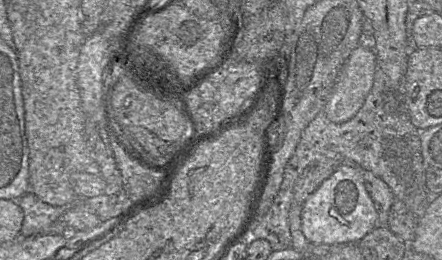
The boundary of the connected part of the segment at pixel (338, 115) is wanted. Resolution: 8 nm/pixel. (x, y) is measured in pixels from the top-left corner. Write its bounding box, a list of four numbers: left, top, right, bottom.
[323,45,376,123]

